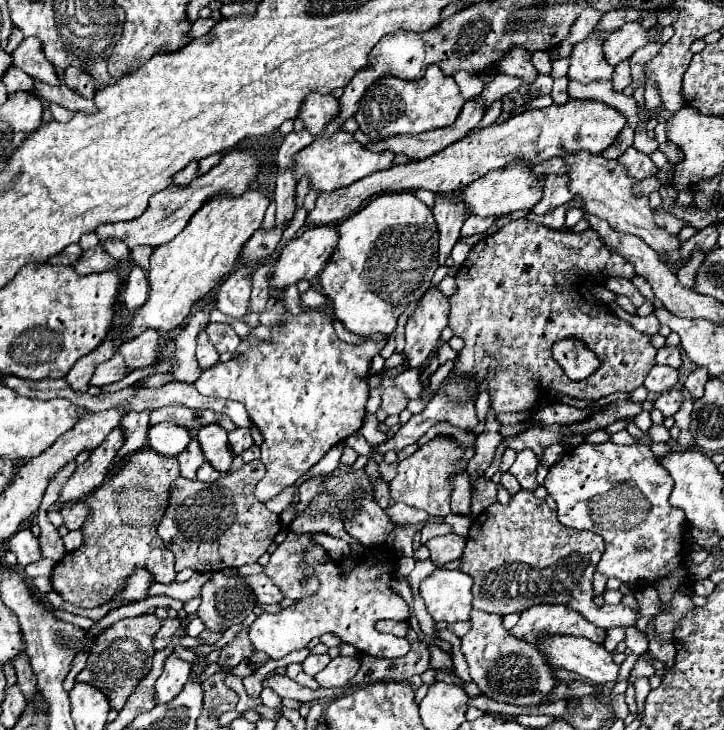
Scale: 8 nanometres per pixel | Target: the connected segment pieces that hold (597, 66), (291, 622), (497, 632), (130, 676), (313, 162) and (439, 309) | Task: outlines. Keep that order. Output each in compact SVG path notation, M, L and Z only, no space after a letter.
M592 32L588 38L574 44L570 54L568 76L580 82L610 78L614 72L614 66L606 64L606 58L602 56L602 44L604 44L604 38L598 32Z
M322 546L310 548L310 556L306 556L306 560L322 560L322 564L318 564L318 592L314 592L314 596L306 596L306 600L294 602L288 608L282 608L276 614L262 612L260 616L256 616L256 620L248 626L248 638L254 650L266 652L270 658L278 660L288 652L306 648L312 638L320 638L322 634L330 632L336 634L342 642L352 644L358 652L366 652L370 656L406 656L410 650L410 642L406 638L380 634L374 630L374 624L382 618L392 618L398 622L410 618L408 604L390 586L392 576L396 572L396 564L390 562L391 554L388 548L378 547L368 556L368 560L374 561L374 564L363 559L360 564L354 566L354 570L344 574L342 562L332 560Z
M472 610L470 622L472 628L462 638L462 654L470 666L470 678L478 684L482 694L496 702L516 706L542 704L542 698L556 686L544 654L540 654L532 644L522 644L522 640L516 640L502 626L502 618L496 614Z
M142 614L138 618L124 618L108 626L102 634L98 634L98 640L94 640L94 652L90 652L86 668L76 676L76 682L90 684L100 692L104 692L112 710L120 712L128 696L152 668L152 658L156 654L152 640L158 628L160 620L152 614Z
M338 130L330 138L314 140L308 148L298 152L294 156L294 162L296 162L294 172L296 172L296 180L300 180L304 174L308 174L312 188L316 188L318 192L332 192L336 188L350 186L352 182L356 182L372 172L390 168L392 160L394 160L394 152L370 152L368 148L358 146L352 138L352 134Z
M432 286L406 322L404 356L412 368L422 366L426 358L438 348L440 332L448 324L448 298Z

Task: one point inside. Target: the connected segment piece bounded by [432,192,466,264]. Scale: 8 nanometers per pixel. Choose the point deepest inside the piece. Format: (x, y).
(449, 216)

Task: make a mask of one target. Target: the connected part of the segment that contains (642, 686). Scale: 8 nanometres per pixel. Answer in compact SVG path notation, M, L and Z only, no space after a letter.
M638 678L638 680L634 682L634 688L636 688L636 706L638 706L638 714L640 714L642 708L644 708L644 700L646 700L646 696L648 696L648 692L650 692L650 682L648 682L648 678Z

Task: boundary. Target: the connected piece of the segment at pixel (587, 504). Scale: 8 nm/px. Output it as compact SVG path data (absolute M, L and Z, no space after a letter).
M580 444L562 454L562 458L550 468L544 486L558 504L556 512L562 524L576 530L596 532L606 540L606 552L596 568L598 574L604 574L606 578L618 578L630 586L656 586L660 580L670 578L672 572L684 570L684 540L690 526L686 524L684 512L670 506L668 496L674 488L674 480L660 466L648 444Z

